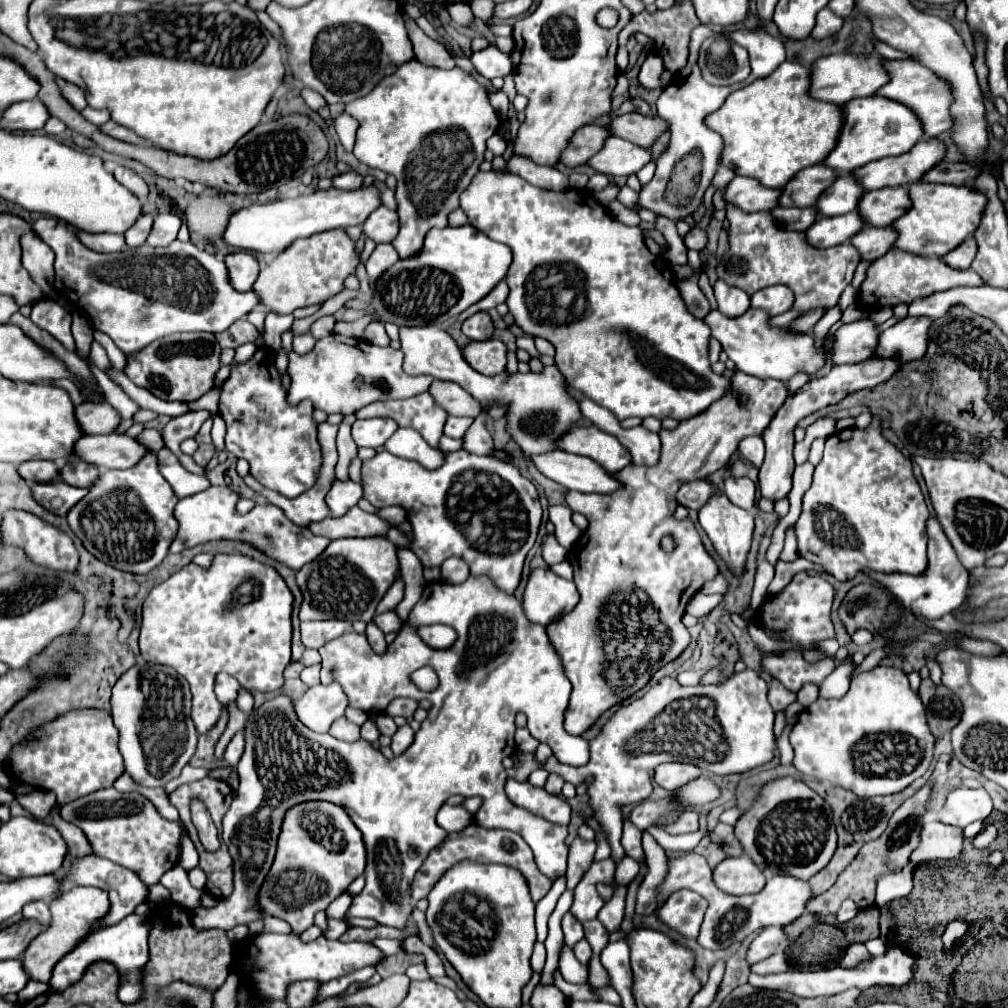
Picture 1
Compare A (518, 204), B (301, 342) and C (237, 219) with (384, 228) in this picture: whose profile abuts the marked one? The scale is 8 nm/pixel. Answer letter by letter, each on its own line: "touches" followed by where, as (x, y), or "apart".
A: apart
B: apart
C: touches (371, 213)

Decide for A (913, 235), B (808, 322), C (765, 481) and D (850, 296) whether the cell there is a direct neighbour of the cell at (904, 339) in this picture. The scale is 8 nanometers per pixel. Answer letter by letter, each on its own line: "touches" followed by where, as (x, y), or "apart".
A: apart
B: apart
C: touches (889, 357)
D: apart

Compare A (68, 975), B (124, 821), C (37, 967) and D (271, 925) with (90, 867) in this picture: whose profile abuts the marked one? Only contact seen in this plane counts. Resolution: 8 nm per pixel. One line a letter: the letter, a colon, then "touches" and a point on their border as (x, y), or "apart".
A: touches (118, 921)
B: touches (124, 867)
C: touches (95, 888)
D: apart

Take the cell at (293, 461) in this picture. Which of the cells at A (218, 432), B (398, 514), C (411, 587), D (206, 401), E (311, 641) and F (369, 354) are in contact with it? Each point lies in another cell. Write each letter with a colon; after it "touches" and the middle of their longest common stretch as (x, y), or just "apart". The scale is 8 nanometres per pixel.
A: touches (225, 429)
B: apart
C: apart
D: touches (218, 400)
E: apart
F: touches (299, 403)

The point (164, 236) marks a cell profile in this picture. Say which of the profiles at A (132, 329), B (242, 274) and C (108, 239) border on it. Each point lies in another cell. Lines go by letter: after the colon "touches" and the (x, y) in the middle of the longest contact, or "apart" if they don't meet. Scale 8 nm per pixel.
A: touches (158, 246)
B: apart
C: apart

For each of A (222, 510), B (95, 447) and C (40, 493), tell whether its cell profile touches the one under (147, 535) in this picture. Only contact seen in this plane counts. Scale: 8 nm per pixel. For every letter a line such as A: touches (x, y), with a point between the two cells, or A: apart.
A: touches (177, 525)
B: touches (125, 469)
C: touches (76, 503)

